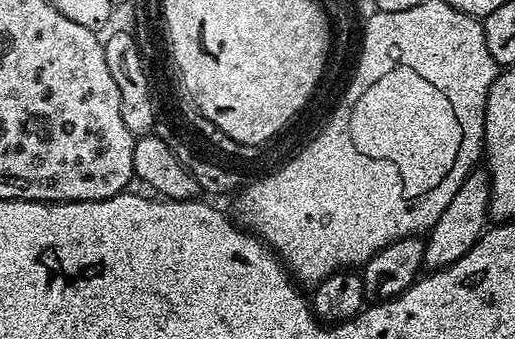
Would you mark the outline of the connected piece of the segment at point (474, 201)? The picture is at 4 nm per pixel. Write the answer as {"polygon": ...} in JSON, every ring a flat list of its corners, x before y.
{"polygon":[[476,169,471,171,461,181,461,189,453,193,453,201,445,205,445,213,437,217,437,221,431,226,425,235,425,257,423,266,427,269,447,267,453,261,465,257,473,245,489,227,491,213,491,177,486,170]]}

